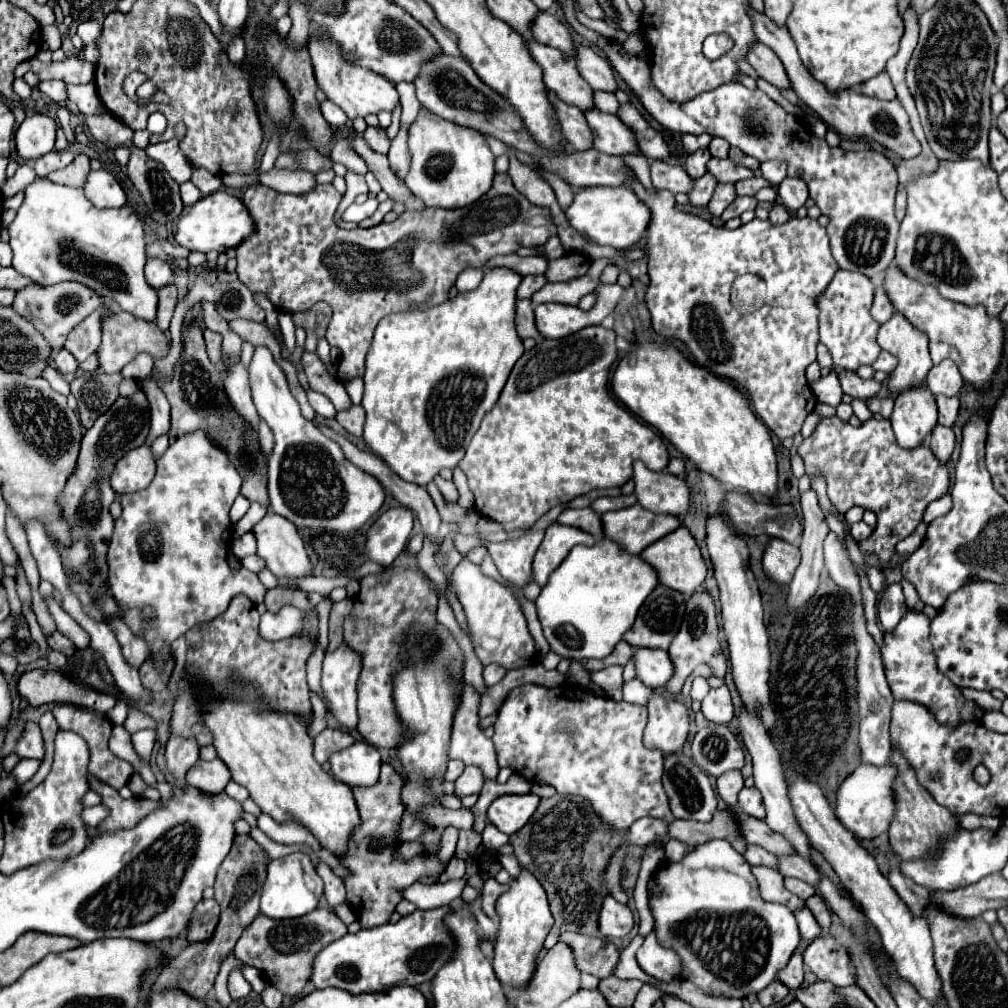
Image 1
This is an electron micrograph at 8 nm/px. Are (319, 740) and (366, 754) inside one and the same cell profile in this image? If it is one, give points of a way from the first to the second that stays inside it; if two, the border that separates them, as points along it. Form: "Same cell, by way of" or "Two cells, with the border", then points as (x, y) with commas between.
Two cells, with the border (329, 762), (329, 758), (334, 753), (340, 752), (342, 751), (342, 749), (347, 749), (356, 742)

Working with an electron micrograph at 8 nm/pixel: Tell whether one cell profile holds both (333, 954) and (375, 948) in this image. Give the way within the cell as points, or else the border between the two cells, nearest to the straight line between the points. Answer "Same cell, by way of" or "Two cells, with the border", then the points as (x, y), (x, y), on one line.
Same cell, by way of (337, 949)

